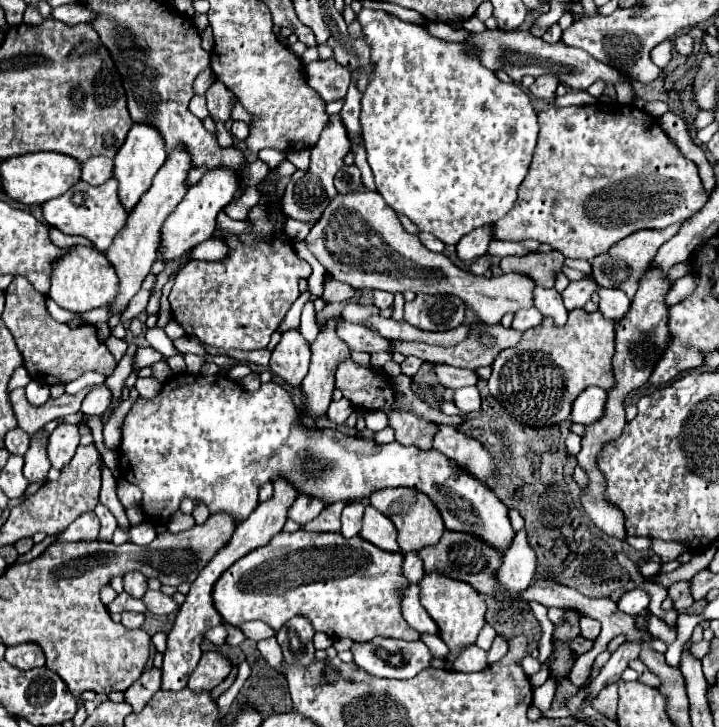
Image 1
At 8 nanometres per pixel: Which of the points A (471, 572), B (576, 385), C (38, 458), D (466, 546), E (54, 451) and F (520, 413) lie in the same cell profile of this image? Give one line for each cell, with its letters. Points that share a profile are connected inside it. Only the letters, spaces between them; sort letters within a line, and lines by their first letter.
A D
B F
C
E

